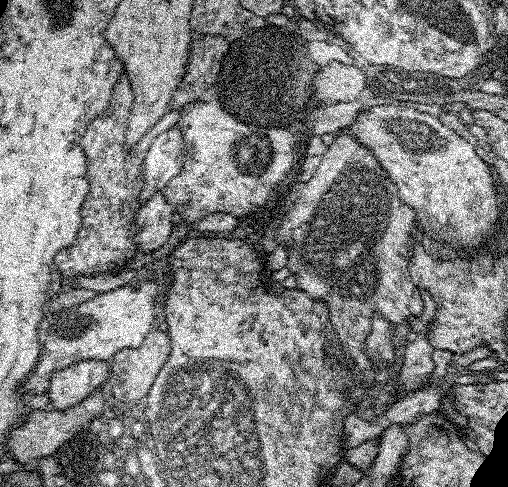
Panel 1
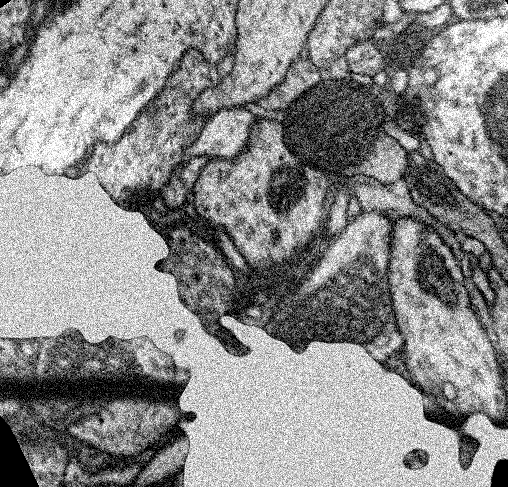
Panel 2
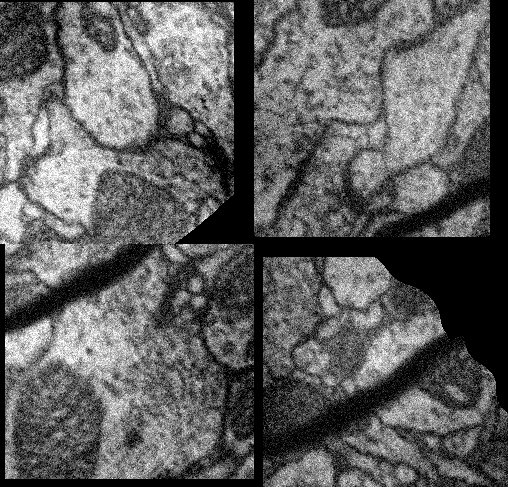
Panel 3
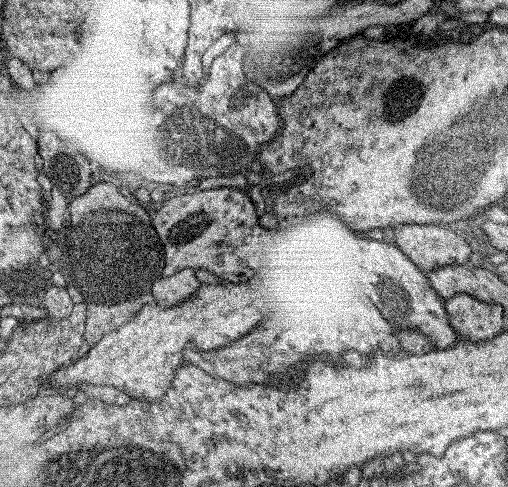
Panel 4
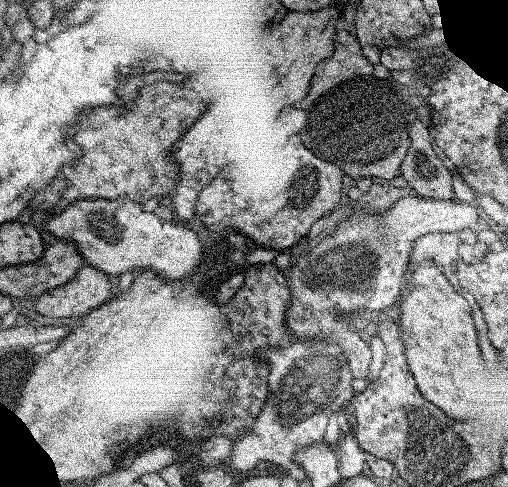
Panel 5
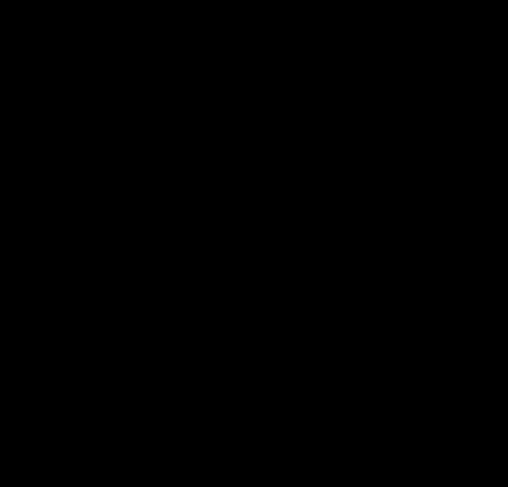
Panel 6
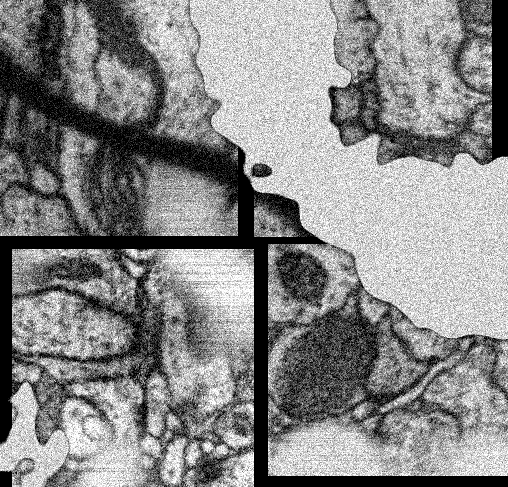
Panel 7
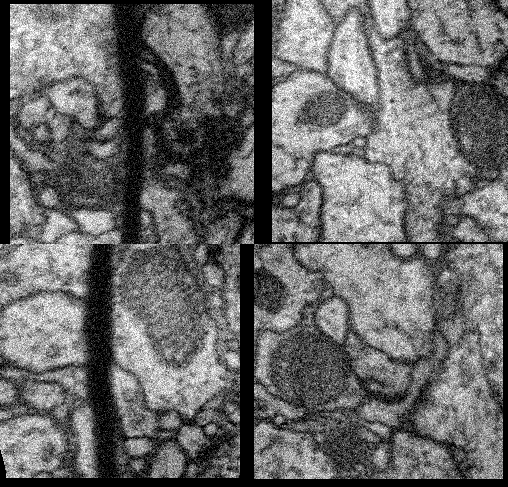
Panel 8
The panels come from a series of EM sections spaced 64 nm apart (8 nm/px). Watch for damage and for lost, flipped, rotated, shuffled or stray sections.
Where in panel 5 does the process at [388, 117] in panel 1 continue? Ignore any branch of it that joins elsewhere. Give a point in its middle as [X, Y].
[441, 353]

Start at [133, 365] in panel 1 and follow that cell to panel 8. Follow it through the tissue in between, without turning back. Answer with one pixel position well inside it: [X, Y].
[305, 37]

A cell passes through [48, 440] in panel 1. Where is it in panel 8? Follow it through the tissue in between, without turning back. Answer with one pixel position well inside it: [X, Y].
[353, 69]

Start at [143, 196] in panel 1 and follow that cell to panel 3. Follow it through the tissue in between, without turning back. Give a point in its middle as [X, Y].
[422, 191]

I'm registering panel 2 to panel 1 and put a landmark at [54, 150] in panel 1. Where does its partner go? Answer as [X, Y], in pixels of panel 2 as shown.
[164, 31]

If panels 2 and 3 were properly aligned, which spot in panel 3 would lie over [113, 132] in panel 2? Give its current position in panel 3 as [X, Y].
[270, 210]

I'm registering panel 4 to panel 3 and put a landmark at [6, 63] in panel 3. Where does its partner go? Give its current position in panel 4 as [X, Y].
[209, 125]

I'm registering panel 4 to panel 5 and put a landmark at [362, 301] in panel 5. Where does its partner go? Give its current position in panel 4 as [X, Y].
[196, 109]

